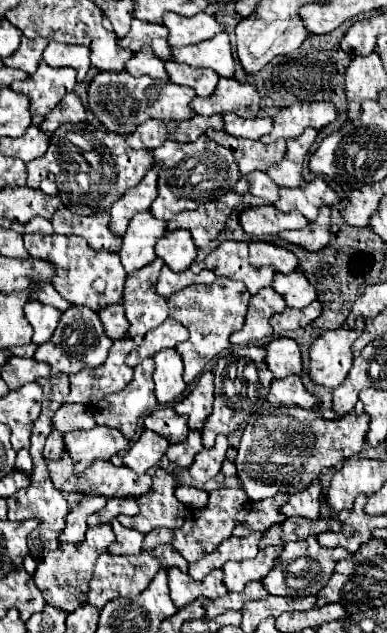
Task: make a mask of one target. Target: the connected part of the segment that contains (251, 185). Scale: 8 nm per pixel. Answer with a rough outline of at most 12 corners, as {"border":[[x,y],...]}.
{"border":[[251,172],[235,184],[267,204],[279,200],[279,188],[265,172]]}

